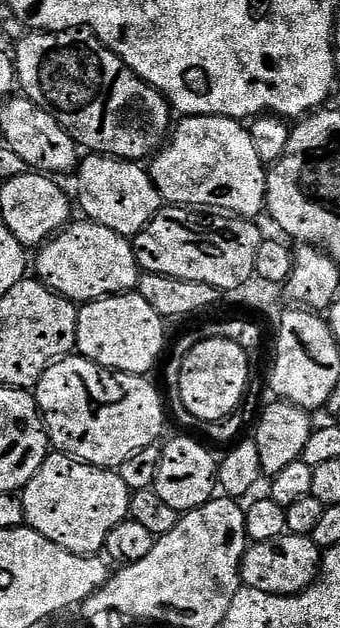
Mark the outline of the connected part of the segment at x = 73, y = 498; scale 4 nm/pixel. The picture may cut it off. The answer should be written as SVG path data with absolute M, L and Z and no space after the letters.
M57 450L51 451L20 493L25 527L44 534L48 542L56 542L56 546L77 556L98 556L113 528L130 514L132 488L118 475L117 471L97 468Z

